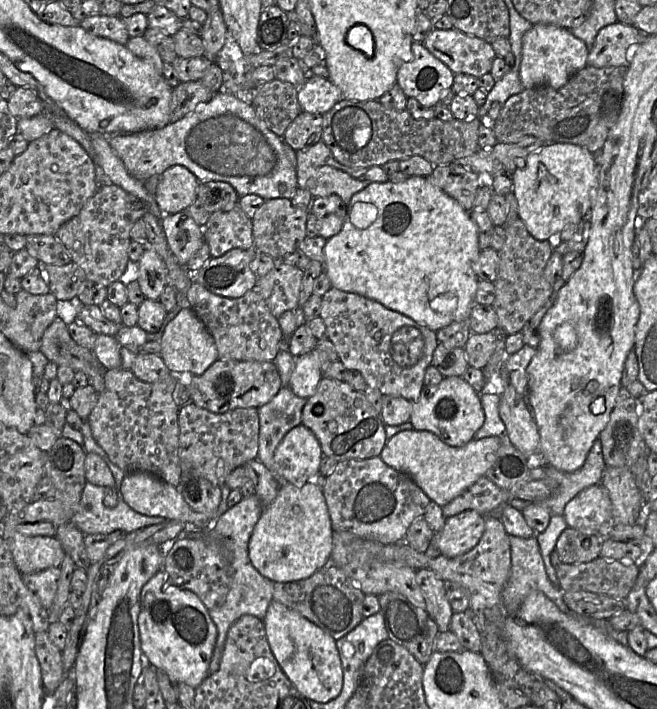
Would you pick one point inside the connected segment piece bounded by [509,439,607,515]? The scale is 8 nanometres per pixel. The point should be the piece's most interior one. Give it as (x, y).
(568, 484)

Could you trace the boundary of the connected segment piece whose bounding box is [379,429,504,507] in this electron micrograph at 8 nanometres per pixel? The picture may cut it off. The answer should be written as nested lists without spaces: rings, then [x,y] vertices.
[[[412,429],[401,431],[387,440],[379,457],[388,466],[410,476],[432,502],[443,507],[486,474],[503,438],[491,436],[452,447],[429,431]]]

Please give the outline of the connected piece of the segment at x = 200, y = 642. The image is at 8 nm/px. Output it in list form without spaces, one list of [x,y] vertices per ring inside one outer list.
[[[162,569],[144,585],[138,616],[143,670],[147,663],[165,672],[175,683],[197,688],[209,675],[217,638],[209,609],[192,592],[172,585]]]

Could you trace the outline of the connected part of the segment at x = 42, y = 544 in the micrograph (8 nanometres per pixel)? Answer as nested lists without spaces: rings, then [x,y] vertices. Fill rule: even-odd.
[[[15,534],[8,542],[14,563],[22,575],[59,568],[66,555],[55,537]]]

